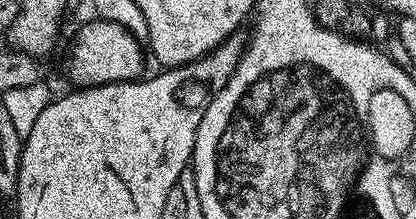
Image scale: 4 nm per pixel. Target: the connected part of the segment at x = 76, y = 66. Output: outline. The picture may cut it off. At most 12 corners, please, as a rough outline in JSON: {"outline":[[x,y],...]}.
{"outline":[[93,19],[75,41],[75,88],[137,80],[144,55],[123,25]]}

